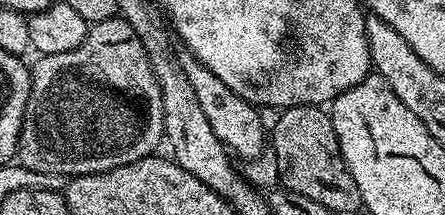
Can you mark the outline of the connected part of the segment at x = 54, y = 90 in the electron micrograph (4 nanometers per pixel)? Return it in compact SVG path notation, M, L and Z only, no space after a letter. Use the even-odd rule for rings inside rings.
M125 19L92 25L87 38L67 54L38 55L36 59L31 64L29 97L17 139L16 159L24 168L72 178L134 164L160 149L165 135L163 94L143 42Z

